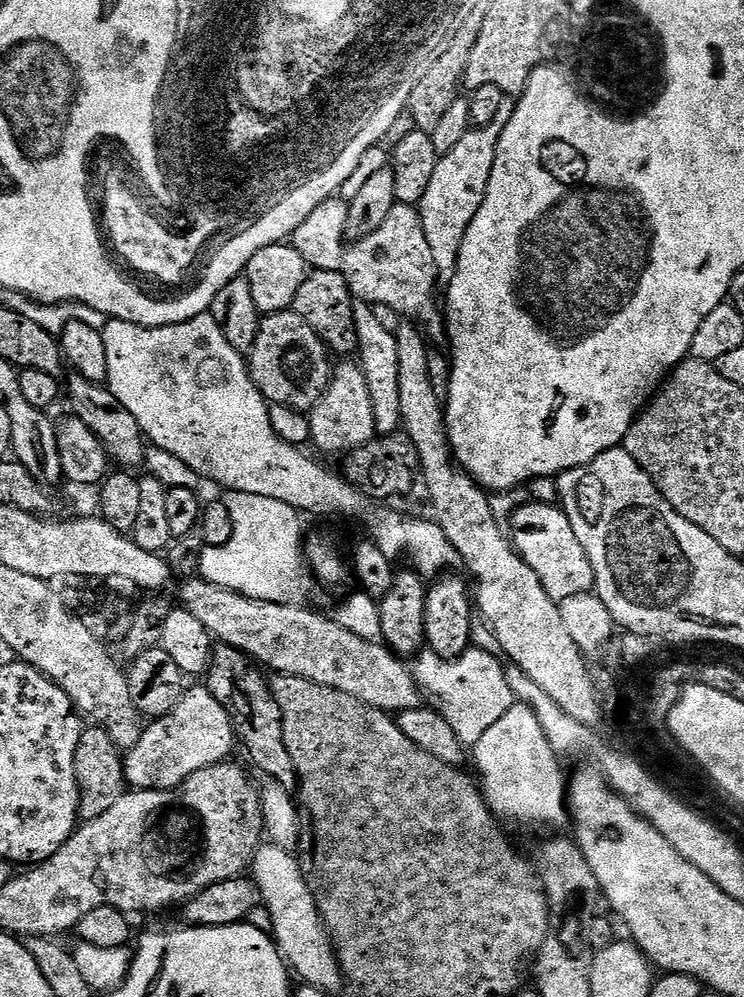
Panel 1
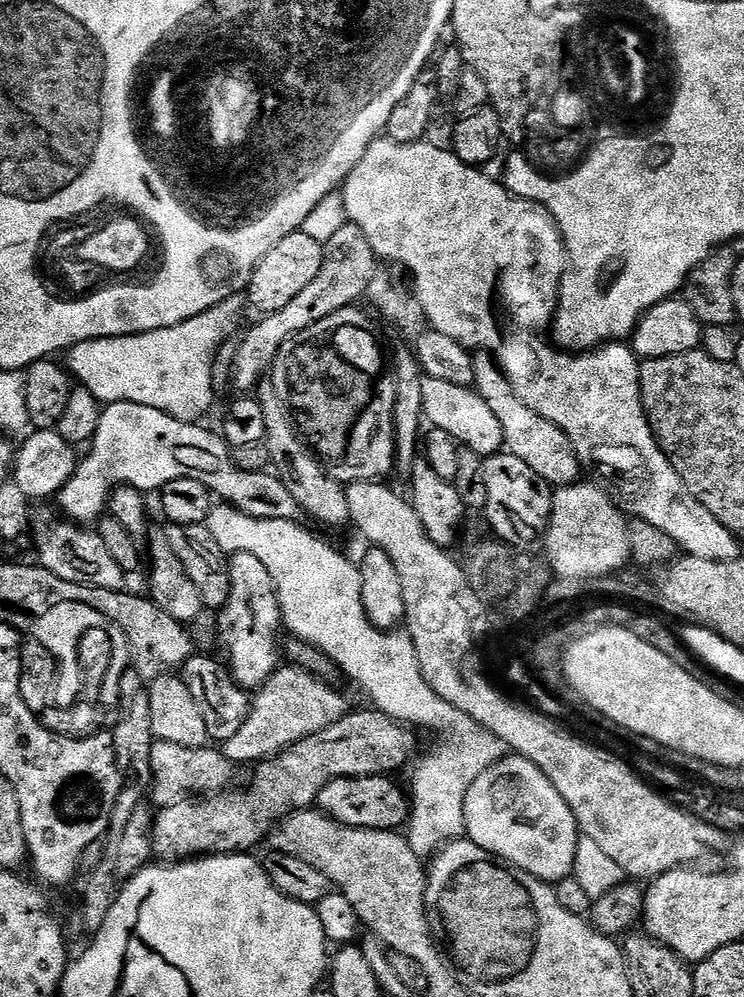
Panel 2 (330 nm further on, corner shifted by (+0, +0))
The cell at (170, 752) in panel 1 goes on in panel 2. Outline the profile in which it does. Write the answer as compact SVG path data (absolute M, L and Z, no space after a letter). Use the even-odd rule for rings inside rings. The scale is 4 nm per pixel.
M295 666L277 667L275 674L260 688L255 689L250 700L248 717L242 722L242 730L229 740L223 741L222 751L233 765L255 765L257 762L277 756L294 746L299 740L326 730L350 711L348 700L332 689L329 681L320 679L312 672Z

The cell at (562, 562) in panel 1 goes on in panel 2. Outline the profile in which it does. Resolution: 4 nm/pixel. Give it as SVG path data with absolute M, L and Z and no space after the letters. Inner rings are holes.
M507 450L487 457L484 462L486 474L486 506L488 524L493 528L495 539L521 550L532 550L543 541L548 533L548 523L552 517L553 485L534 474L522 458L514 458Z

